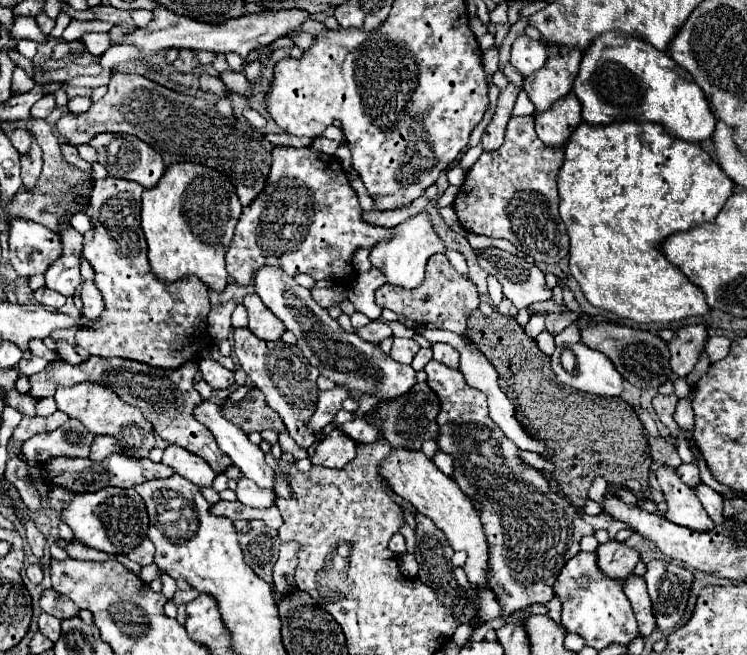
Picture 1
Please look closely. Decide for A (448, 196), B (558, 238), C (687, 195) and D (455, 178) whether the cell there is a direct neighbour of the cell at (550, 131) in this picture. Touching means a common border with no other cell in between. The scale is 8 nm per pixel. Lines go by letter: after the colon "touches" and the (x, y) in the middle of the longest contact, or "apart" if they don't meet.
A: apart
B: touches (540, 138)
C: touches (571, 132)
D: apart

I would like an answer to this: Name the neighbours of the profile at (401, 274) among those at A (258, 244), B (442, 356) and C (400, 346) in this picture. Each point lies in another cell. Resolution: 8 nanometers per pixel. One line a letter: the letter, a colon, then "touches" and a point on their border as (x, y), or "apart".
A: touches (383, 240)
B: apart
C: apart

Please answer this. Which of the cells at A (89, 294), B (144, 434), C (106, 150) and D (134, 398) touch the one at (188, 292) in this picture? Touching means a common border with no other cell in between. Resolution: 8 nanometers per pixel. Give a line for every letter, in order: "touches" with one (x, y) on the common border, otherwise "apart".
A: touches (101, 297)
B: apart
C: touches (127, 180)
D: touches (162, 369)

